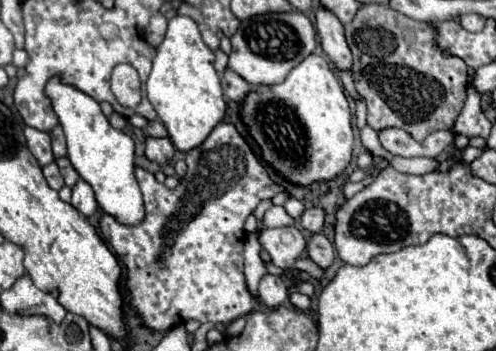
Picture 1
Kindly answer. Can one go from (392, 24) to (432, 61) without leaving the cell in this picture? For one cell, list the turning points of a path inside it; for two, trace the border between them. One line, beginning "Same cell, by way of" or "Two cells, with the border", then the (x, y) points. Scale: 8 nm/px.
Same cell, by way of (413, 41)

